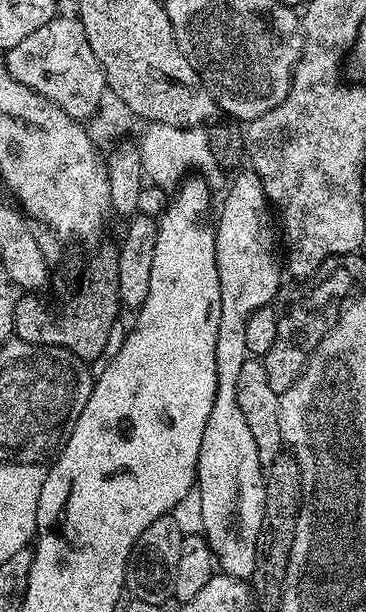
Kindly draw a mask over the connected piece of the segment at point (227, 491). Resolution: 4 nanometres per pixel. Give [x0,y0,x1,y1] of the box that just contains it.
[197,168,283,579]

